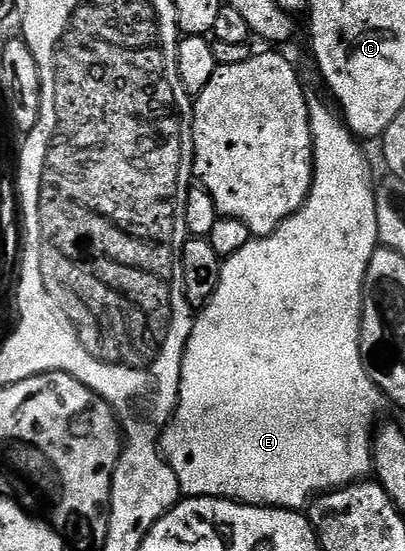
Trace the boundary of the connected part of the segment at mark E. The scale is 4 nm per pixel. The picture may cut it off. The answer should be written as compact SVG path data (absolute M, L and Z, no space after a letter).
M314 97L308 102L310 135L314 141L314 182L310 185L306 202L292 217L284 220L276 232L267 238L255 237L244 244L240 252L223 261L218 290L197 311L194 327L186 341L178 406L160 435L160 449L172 472L176 472L179 491L187 498L230 498L233 502L243 502L249 506L278 506L281 510L301 511L315 496L327 490L336 490L339 486L349 486L371 473L372 431L379 421L378 413L382 410L384 395L372 376L368 376L362 359L362 345L358 341L362 335L364 280L374 251L380 246L376 228L376 190L373 185L370 187L370 166L357 146L359 143L355 135L350 133L349 126L335 113L331 103L327 102Z

